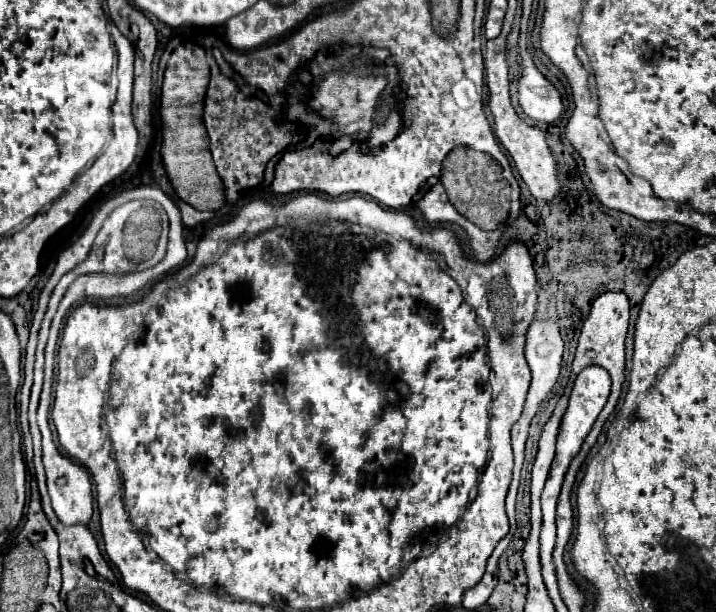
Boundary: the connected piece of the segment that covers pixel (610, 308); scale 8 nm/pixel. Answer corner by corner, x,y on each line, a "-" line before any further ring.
604,292
600,294
594,304
592,304
592,310
590,310
590,316
586,318
582,330
580,330
580,338
578,338
578,348
576,350
582,350
580,352
580,364
584,366
602,366
604,370
608,370
610,378
612,378
612,392
610,392
610,398
608,398
608,404
604,406
604,410
600,412
594,428
590,430
590,434
586,436
586,442
580,450
580,454
574,458
574,462
570,464
570,468
574,468
574,464
584,464
590,448
594,446
594,442
598,440
600,432
602,432
602,426
606,422
606,418
614,412
616,408
616,402
620,398
620,392
622,392
622,384
624,384
624,366
626,366
626,352
624,352
624,342
626,342
626,332
628,332
628,320
630,320
630,300
624,292

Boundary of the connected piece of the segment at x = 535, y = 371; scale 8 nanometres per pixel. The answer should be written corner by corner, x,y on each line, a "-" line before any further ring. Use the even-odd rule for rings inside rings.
534,320
530,324
530,330
528,330
528,340
526,340
526,360
528,360
528,366
530,366
530,372
532,372
532,384
530,384
530,390
528,390
528,396
526,396
526,404
524,404
524,410
522,410
522,416
520,420
512,426
512,450
514,450
514,470
512,470
512,484
510,484
510,490
508,490
508,496
506,496
506,512
508,512
508,518
510,518
510,526
514,528
514,504
516,504
516,492
518,492
518,484
520,484
520,468
522,468
522,460
524,460
524,444
526,444
526,438
528,438
528,428
532,424
532,418
536,416
536,412
540,410
540,404
550,396
556,380
558,380
558,374
560,374
560,362
562,362
562,350
564,350
564,342
562,342
562,336
560,336
560,330
558,330
558,324
546,320
546,322
540,322
540,320

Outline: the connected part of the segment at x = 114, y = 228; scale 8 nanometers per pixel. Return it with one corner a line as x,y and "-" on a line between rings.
132,200
132,202
128,202
128,204
124,204
124,206
120,206
120,208
116,208
110,216
108,216
108,220
104,222
104,226
102,226
102,230
98,232
98,236
96,236
96,240
94,240
94,246
92,246
92,252
90,252
90,256
86,258
86,262
84,264
80,264
80,266
76,266
72,272
68,272
66,276
62,276
62,280
58,282
58,286
54,288
54,292
52,292
52,298
50,298
50,304
48,304
48,310
46,310
46,316
44,316
44,320
42,320
42,328
40,328
40,334
38,334
38,348
36,348
36,366
34,366
34,384
32,384
32,394
30,394
30,410
28,410
28,414
30,414
30,426
34,426
36,424
36,408
38,408
38,398
40,398
40,390
42,390
42,378
44,378
44,346
46,346
46,340
48,340
48,330
50,330
50,322
52,322
52,318
54,318
54,314
56,314
56,308
58,308
58,304
60,304
60,300
62,300
62,296
64,296
64,292
66,292
66,288
78,278
78,276
82,276
82,274
86,274
86,272
110,272
110,274
126,274
126,272
138,272
138,270
146,270
146,268
152,268
154,264
158,264
162,258
164,258
164,254
166,254
166,242
168,242
168,224
166,224
166,218
162,220
162,236
160,236
160,240
158,240
158,248
156,248
156,252
154,252
154,256
150,258
150,260
146,260
146,262
140,262
140,264
134,264
134,262
130,262
126,256
124,256
124,252
122,252
122,228
124,228
124,222
128,220
128,216
136,210
136,208
140,208
140,206
144,206
144,202
146,200

